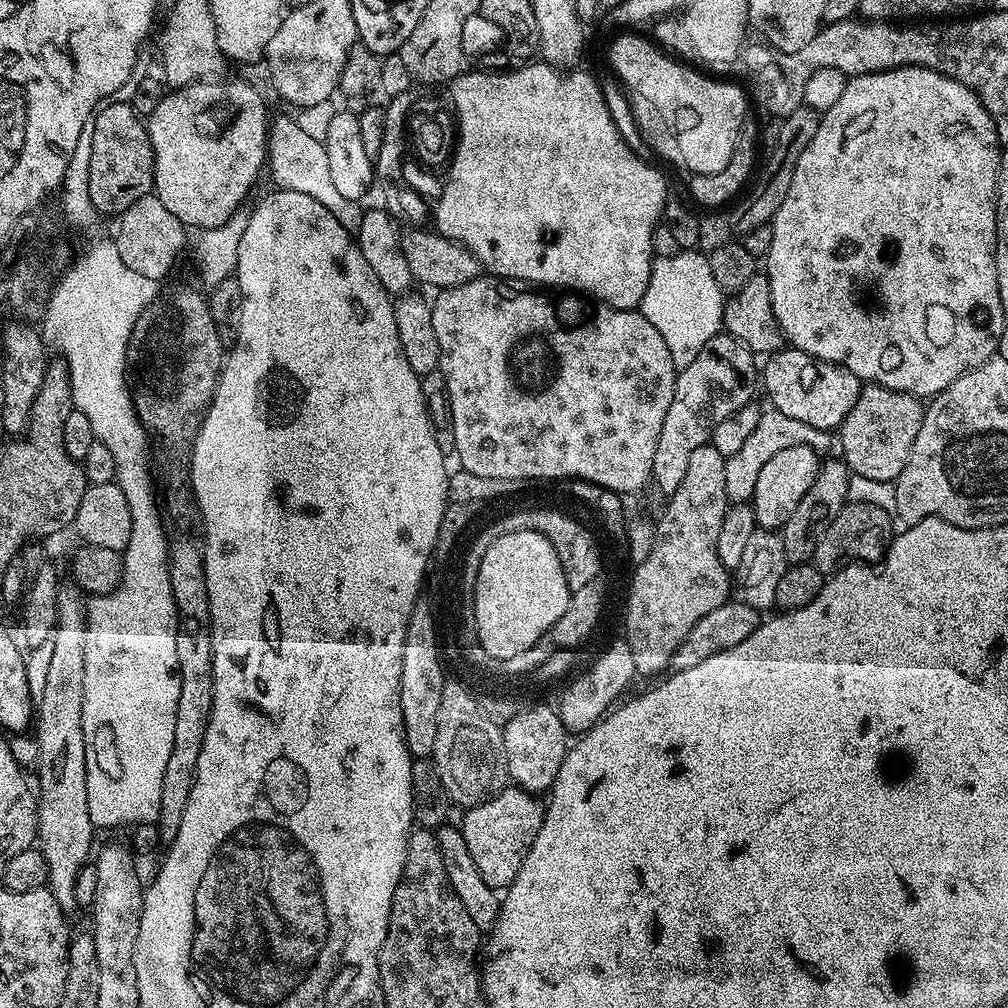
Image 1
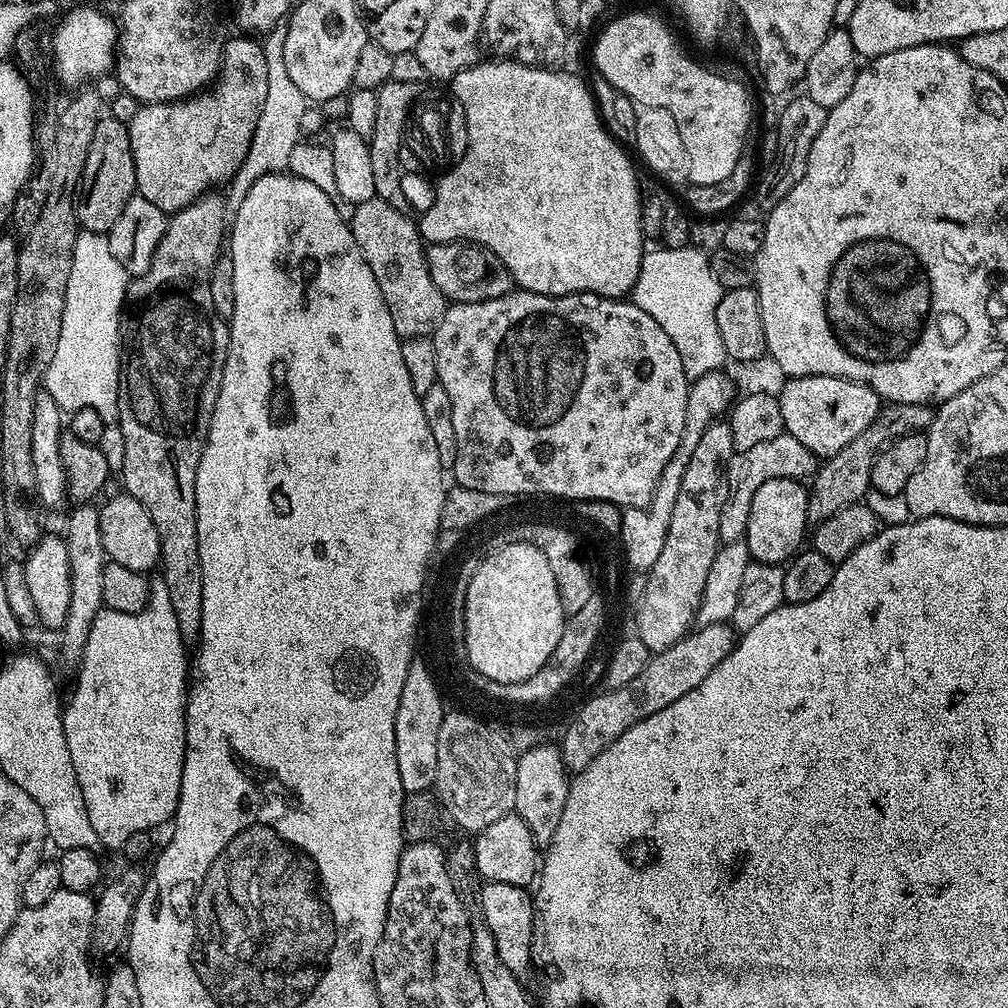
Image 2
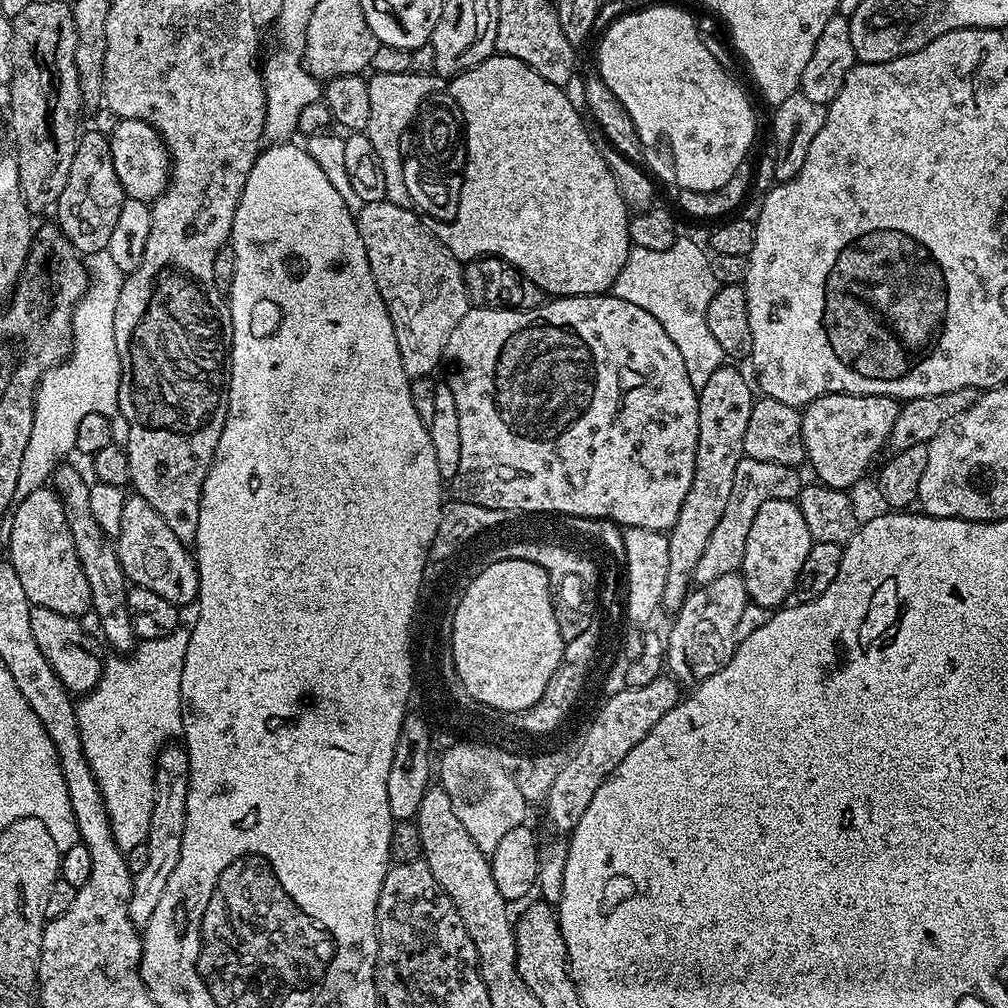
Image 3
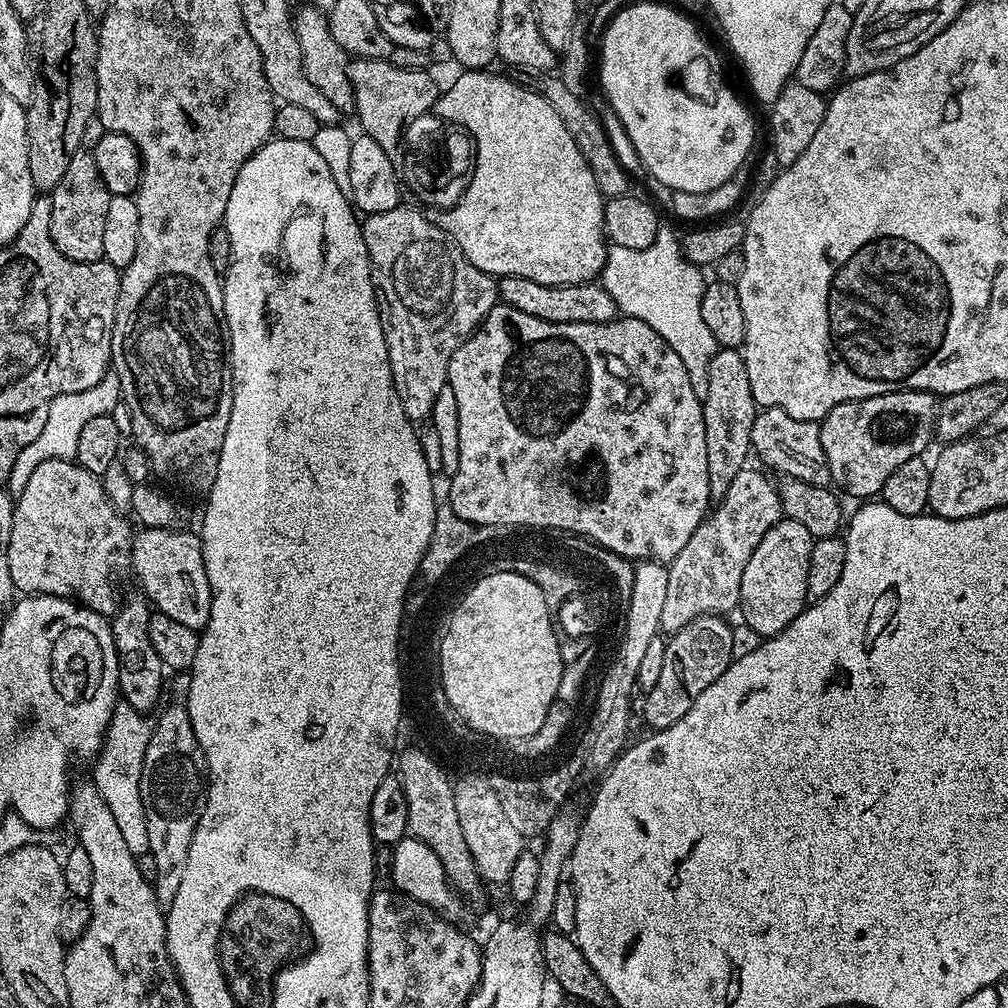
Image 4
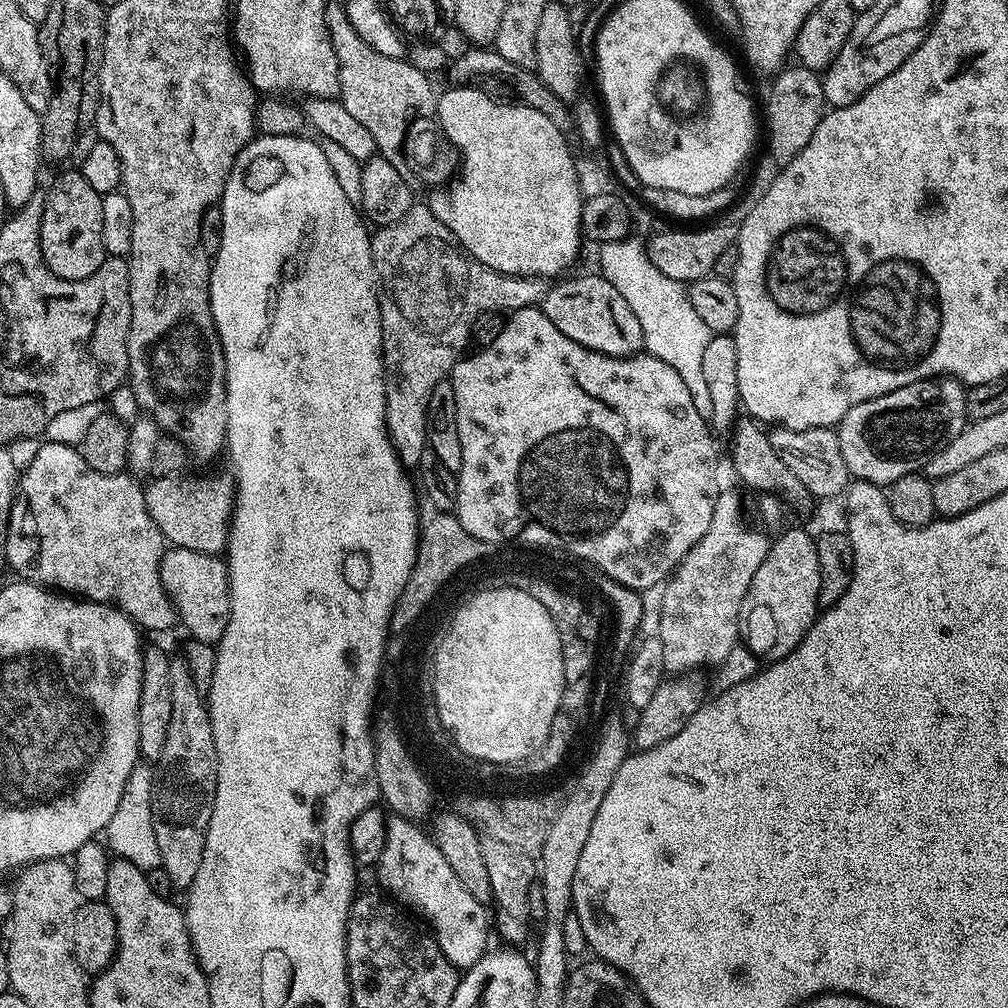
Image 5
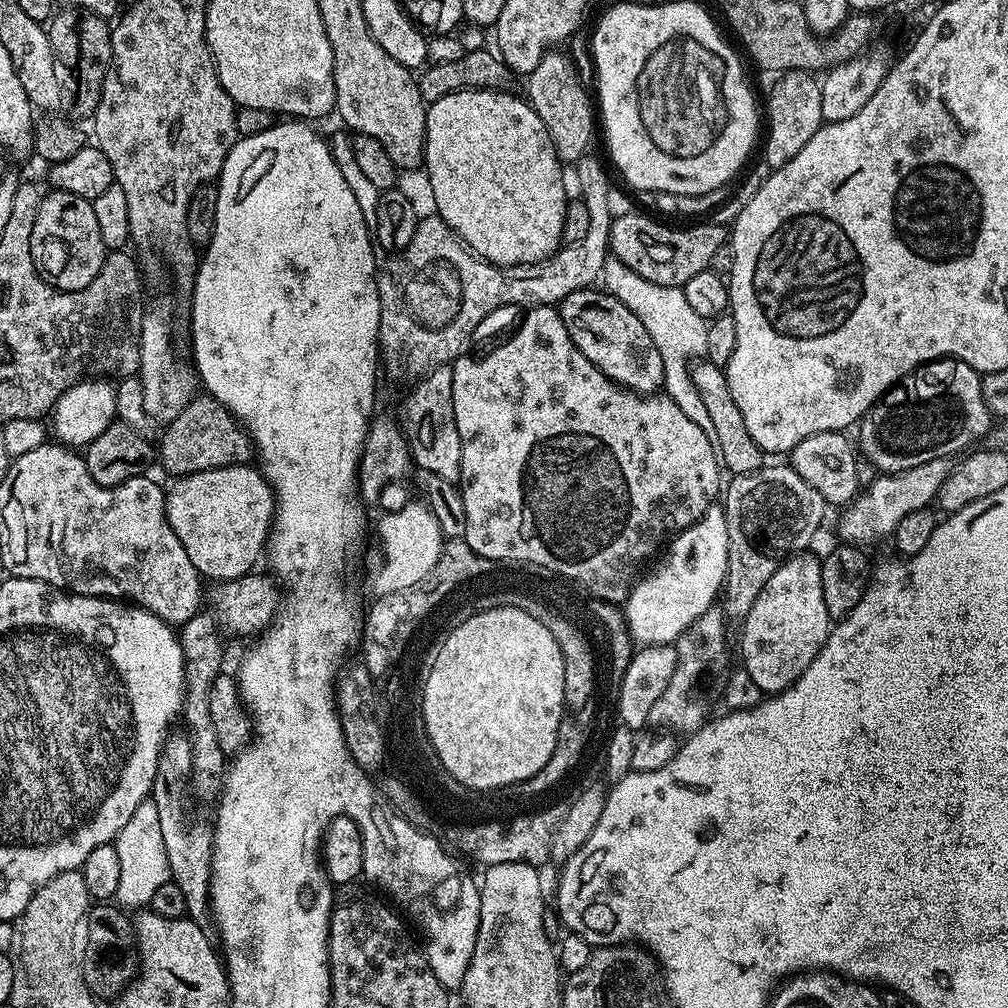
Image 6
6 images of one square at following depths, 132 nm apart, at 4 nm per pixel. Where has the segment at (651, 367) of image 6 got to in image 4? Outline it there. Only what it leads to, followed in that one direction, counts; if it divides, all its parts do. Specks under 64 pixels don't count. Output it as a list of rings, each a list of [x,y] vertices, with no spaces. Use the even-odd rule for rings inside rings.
[[[502,276],[498,280],[498,296],[522,314],[534,314],[546,322],[598,322],[605,324],[617,319],[618,309],[614,298],[599,283],[543,284],[521,276]]]

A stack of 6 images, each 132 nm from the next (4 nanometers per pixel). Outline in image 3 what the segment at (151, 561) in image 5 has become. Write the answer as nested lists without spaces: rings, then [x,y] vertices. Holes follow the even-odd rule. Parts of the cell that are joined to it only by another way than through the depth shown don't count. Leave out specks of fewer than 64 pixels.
[[[38,486],[30,498],[15,505],[12,514],[7,559],[22,581],[26,598],[37,608],[83,617],[83,612],[92,608],[90,582],[86,582],[86,574],[82,574],[82,566],[74,550],[74,538],[70,538],[70,526],[59,496],[51,487]]]

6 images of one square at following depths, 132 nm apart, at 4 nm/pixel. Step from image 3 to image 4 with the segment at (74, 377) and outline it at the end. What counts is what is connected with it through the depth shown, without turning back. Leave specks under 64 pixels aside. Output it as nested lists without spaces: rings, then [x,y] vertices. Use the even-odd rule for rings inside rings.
[[[114,374],[106,375],[98,386],[90,386],[90,390],[82,390],[78,394],[62,394],[50,402],[50,410],[46,414],[46,426],[42,426],[42,434],[18,454],[18,462],[14,462],[14,470],[10,470],[6,488],[13,497],[26,490],[26,481],[34,474],[34,466],[47,460],[75,460],[78,450],[78,434],[82,434],[82,426],[90,422],[90,418],[107,416],[112,413],[114,406],[121,403],[120,380]]]

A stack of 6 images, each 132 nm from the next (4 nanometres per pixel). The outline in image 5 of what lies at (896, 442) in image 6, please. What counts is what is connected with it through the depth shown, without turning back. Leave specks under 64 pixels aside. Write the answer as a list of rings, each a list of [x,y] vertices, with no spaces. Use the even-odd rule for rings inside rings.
[[[937,378],[910,382],[910,386],[902,386],[885,396],[858,402],[854,410],[850,410],[840,419],[836,428],[842,462],[846,462],[849,477],[887,486],[906,474],[920,472],[926,461],[935,452],[942,450],[950,442],[954,442],[954,438],[958,438],[965,424],[969,423],[966,410],[967,397],[965,385],[960,381],[951,378]]]

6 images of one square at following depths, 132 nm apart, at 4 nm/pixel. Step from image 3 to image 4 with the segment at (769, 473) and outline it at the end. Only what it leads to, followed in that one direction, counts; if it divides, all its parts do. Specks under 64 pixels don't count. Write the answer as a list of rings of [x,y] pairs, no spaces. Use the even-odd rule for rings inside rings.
[[[745,466],[730,482],[723,498],[690,534],[690,542],[667,565],[666,603],[662,605],[661,629],[673,634],[702,615],[727,614],[740,603],[740,583],[750,554],[762,542],[766,530],[781,520],[780,490],[759,472],[759,467]]]

